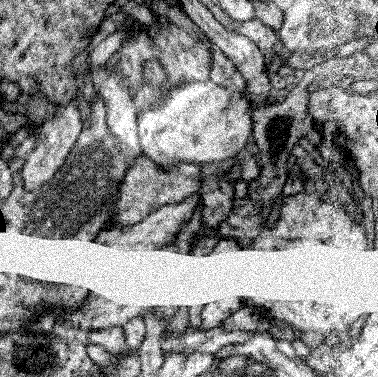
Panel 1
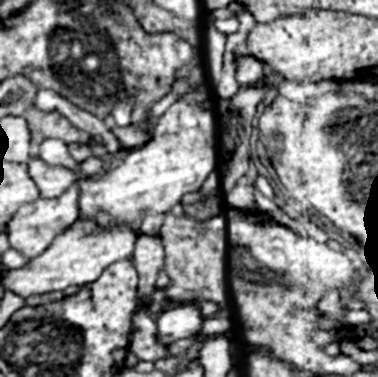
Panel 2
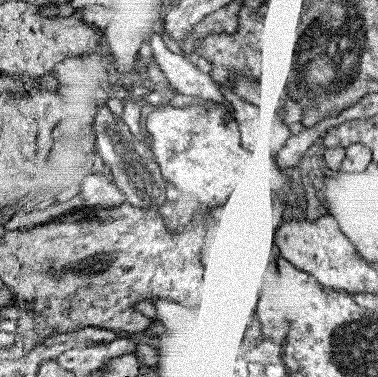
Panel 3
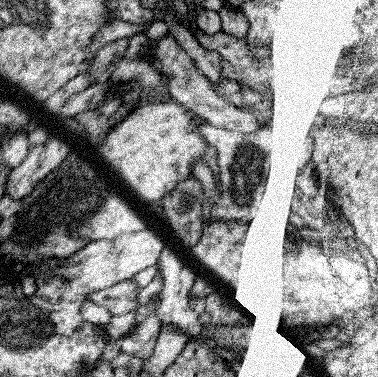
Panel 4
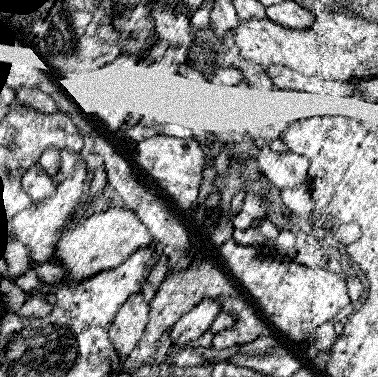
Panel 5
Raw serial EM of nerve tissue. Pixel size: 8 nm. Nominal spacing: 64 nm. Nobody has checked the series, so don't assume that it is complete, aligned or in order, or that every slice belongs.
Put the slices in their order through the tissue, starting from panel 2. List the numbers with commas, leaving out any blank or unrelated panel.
2, 3, 5, 4, 1

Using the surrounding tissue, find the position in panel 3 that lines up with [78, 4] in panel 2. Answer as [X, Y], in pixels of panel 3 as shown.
[333, 10]

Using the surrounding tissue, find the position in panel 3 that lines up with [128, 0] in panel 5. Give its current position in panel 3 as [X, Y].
[222, 6]

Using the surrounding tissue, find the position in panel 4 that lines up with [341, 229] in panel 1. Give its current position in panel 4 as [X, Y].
[342, 272]

